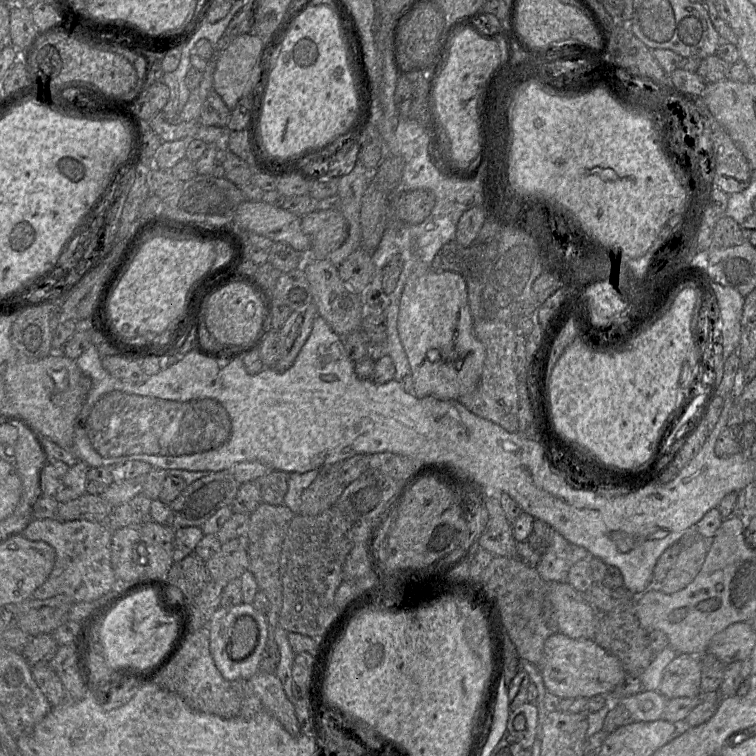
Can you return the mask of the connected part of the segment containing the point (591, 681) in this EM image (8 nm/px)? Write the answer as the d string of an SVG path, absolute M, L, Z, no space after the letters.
M559 631L546 639L538 667L546 689L561 699L609 695L627 675L621 661L593 639L574 639Z

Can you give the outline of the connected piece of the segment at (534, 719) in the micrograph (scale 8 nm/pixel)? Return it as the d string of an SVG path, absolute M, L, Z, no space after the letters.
M525 702L511 709L507 723L507 732L515 736L521 745L531 749L539 725L539 711L535 703Z

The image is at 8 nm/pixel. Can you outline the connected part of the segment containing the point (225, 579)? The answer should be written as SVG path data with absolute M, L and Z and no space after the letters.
M237 537L223 543L220 549L206 561L211 581L227 584L240 578L248 570L246 537Z

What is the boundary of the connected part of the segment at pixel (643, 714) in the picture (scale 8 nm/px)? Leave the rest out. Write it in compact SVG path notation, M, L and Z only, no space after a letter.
M643 690L613 702L624 705L633 721L653 721L662 718L667 700L659 691Z

